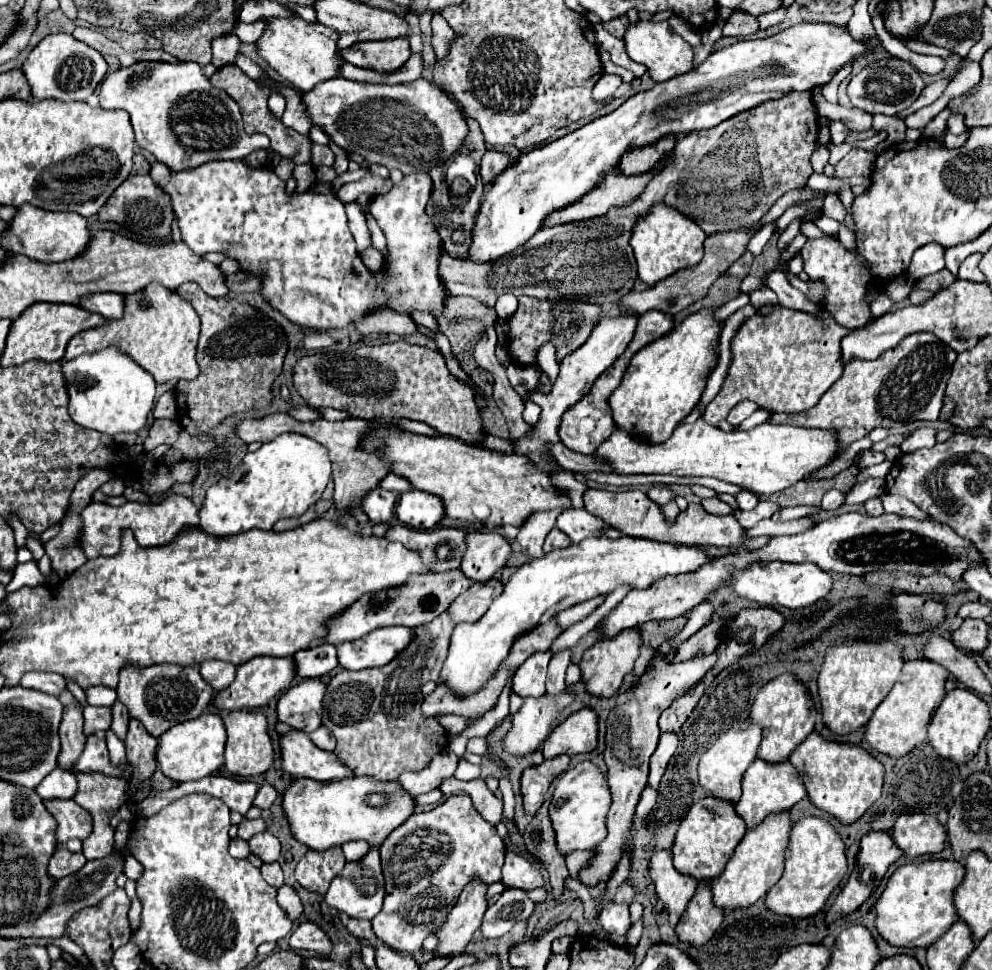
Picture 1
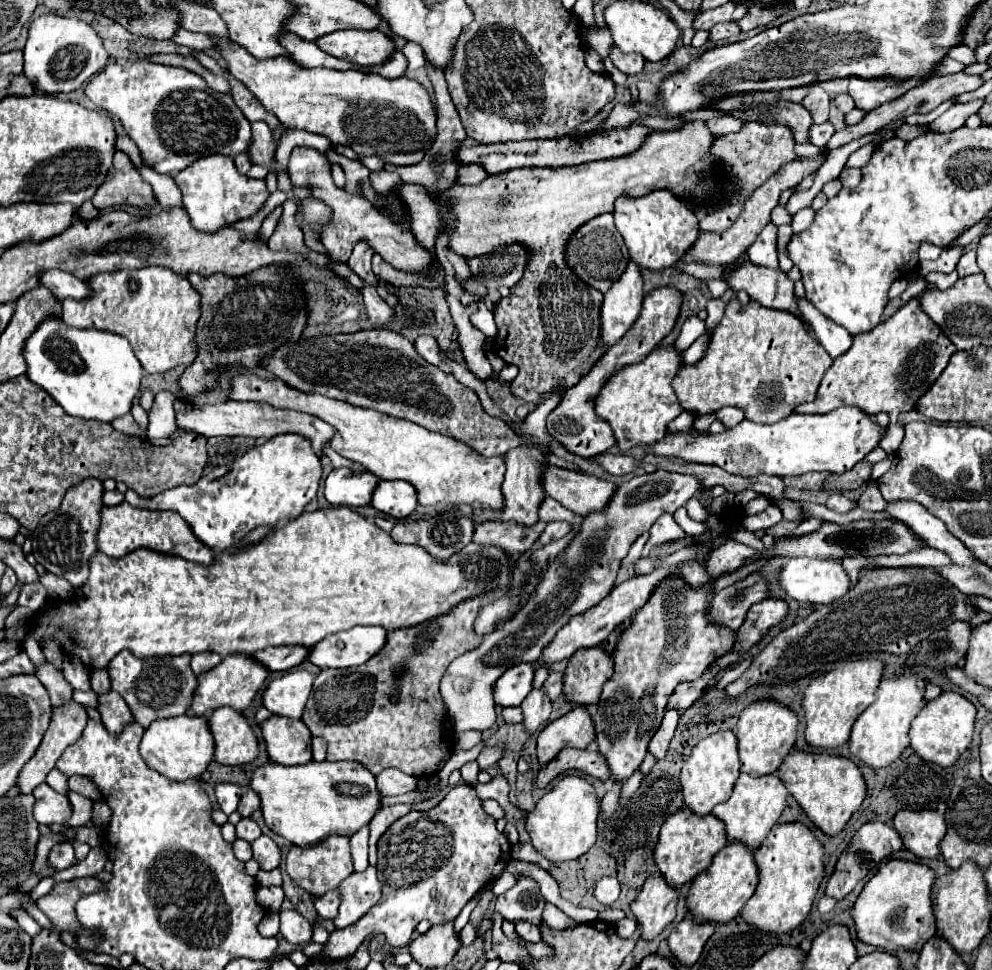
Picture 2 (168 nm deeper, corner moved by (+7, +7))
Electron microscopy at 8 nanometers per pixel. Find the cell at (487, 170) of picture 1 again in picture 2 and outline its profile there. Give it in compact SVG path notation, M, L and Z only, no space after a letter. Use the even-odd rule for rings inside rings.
M475 163L459 167L459 173L457 173L457 181L461 185L479 185L485 177L487 177L487 171L483 171L483 167L475 167Z

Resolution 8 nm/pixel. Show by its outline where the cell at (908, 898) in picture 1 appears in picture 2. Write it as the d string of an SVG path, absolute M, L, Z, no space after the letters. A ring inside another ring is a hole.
M901 859L887 861L879 869L879 873L865 883L851 909L857 927L857 937L885 951L895 951L897 947L921 951L923 943L937 933L935 913L931 905L933 881L935 873L923 863Z

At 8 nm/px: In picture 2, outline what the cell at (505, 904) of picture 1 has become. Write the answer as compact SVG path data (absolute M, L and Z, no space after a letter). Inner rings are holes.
M519 879L509 891L497 897L495 913L499 913L503 919L511 923L529 921L539 925L543 901L545 899L541 897L539 887L531 879Z

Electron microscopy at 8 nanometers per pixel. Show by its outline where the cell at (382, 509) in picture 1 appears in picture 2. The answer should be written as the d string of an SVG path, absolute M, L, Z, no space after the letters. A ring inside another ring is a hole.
M333 469L325 479L325 499L333 505L365 507L371 503L371 491L379 485L379 479L365 473L355 473L349 469Z

